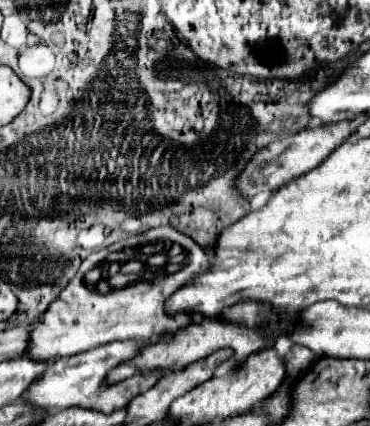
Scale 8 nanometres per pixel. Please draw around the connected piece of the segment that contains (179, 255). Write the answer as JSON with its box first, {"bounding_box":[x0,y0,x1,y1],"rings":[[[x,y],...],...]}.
{"bounding_box":[29,227,209,361],"rings":[[[155,227],[113,243],[113,251],[89,255],[73,281],[49,305],[41,323],[31,331],[29,353],[37,361],[77,355],[111,341],[155,341],[163,331],[187,327],[187,315],[167,315],[163,303],[183,283],[209,271],[205,251],[173,227]]]}

